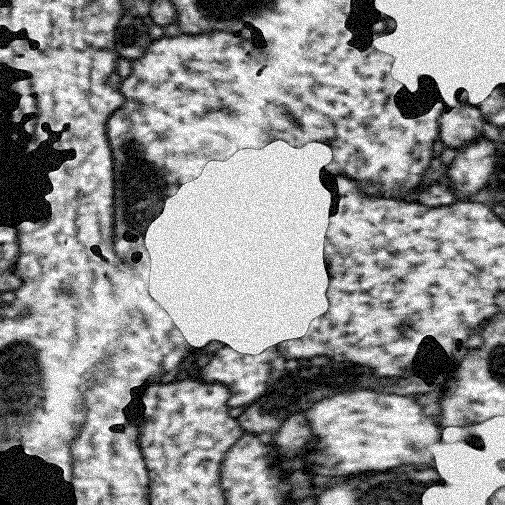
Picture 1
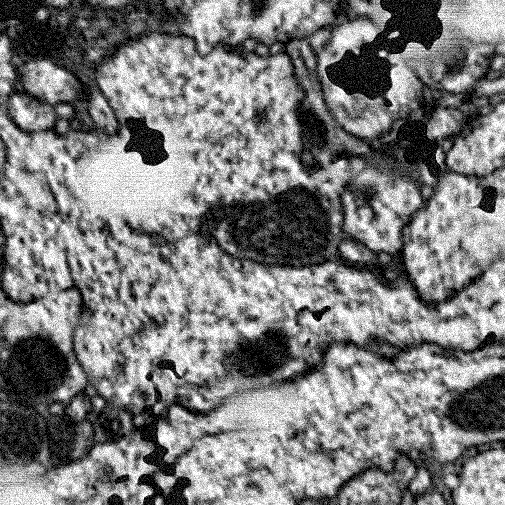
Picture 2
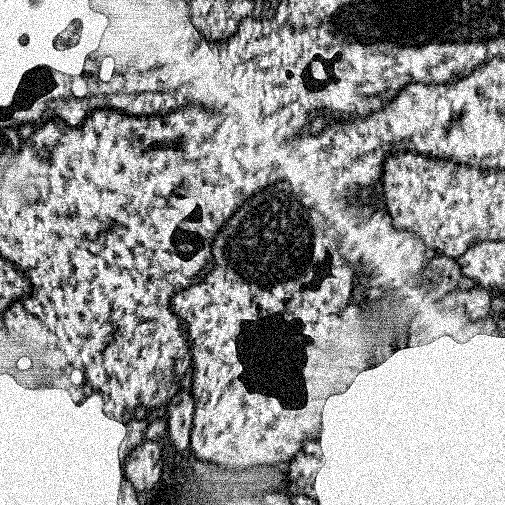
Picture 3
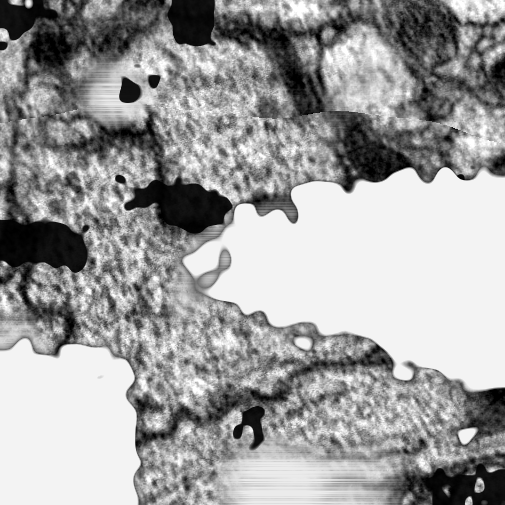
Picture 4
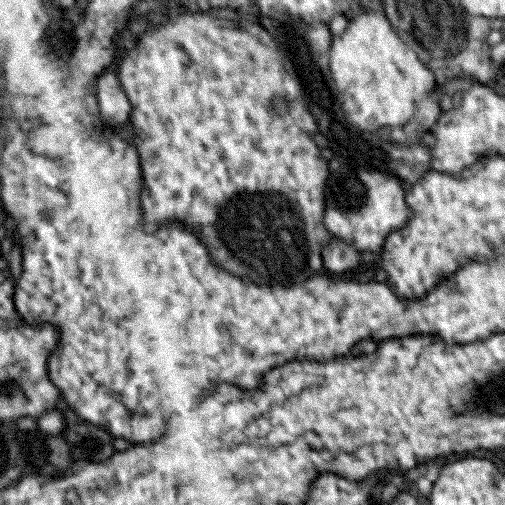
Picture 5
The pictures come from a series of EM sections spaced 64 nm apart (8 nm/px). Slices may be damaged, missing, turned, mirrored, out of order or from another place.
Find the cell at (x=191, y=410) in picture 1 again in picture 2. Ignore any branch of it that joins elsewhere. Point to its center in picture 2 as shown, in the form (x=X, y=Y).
(x=467, y=225)

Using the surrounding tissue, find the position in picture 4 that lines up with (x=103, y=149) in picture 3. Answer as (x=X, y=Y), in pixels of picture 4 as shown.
(x=195, y=389)

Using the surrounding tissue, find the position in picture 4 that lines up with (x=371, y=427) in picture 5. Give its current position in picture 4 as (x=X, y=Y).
(x=390, y=435)

